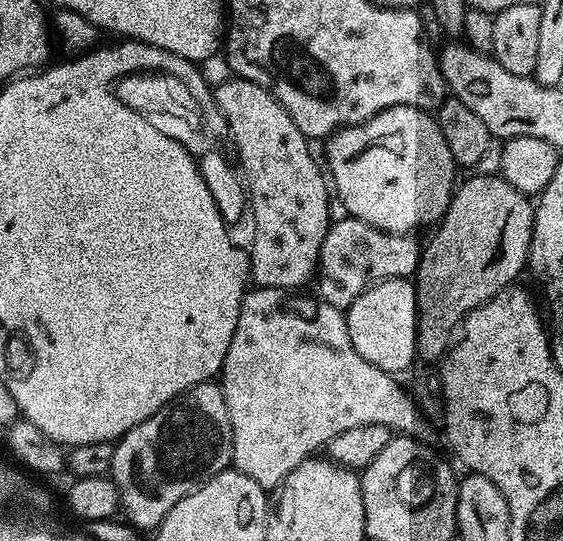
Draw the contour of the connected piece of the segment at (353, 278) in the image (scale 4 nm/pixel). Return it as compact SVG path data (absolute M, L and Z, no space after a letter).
M342 215L339 221L337 218L324 235L324 243L320 247L320 259L316 270L319 297L317 300L323 305L331 305L345 311L369 285L374 285L377 281L386 277L413 278L418 272L418 260L422 258L422 245L416 238L417 236L404 233L385 233L384 230L349 215Z

